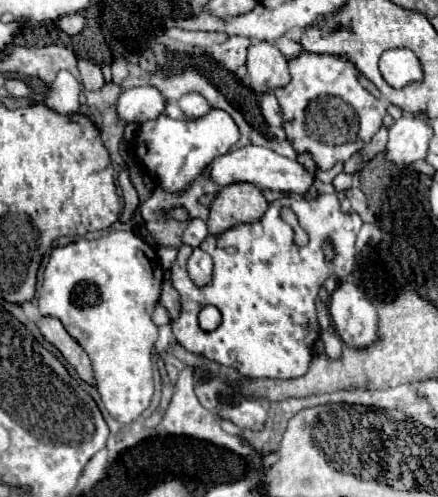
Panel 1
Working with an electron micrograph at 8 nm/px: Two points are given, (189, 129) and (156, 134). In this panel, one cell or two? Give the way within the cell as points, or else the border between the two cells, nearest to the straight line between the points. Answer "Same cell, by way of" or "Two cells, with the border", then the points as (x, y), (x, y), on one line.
Same cell, by way of (192, 129), (193, 135)

